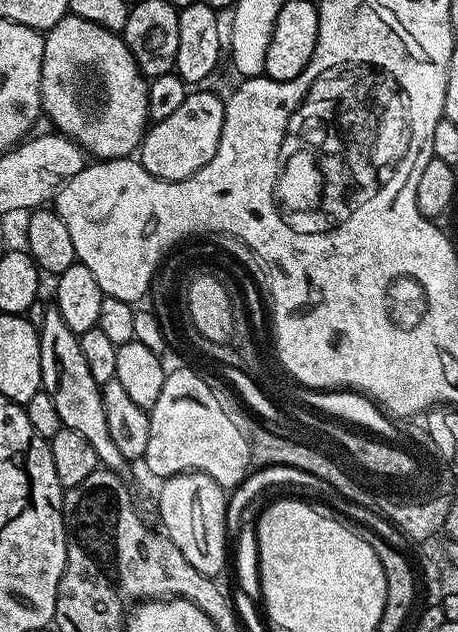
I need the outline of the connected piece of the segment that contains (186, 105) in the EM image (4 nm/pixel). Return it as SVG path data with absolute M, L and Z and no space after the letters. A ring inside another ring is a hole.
M207 89L192 90L181 101L181 105L174 113L169 113L165 121L154 121L148 126L147 134L143 136L139 144L137 161L153 177L168 179L169 182L188 179L191 175L197 175L202 167L206 167L209 160L214 159L217 153L217 145L221 141L221 125L225 125L225 99L221 94L214 95Z

